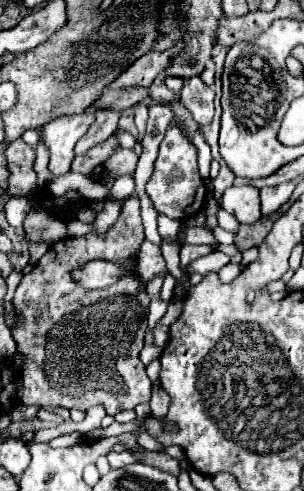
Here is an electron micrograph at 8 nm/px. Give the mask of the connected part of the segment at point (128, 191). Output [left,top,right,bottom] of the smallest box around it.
[110,175,134,199]

